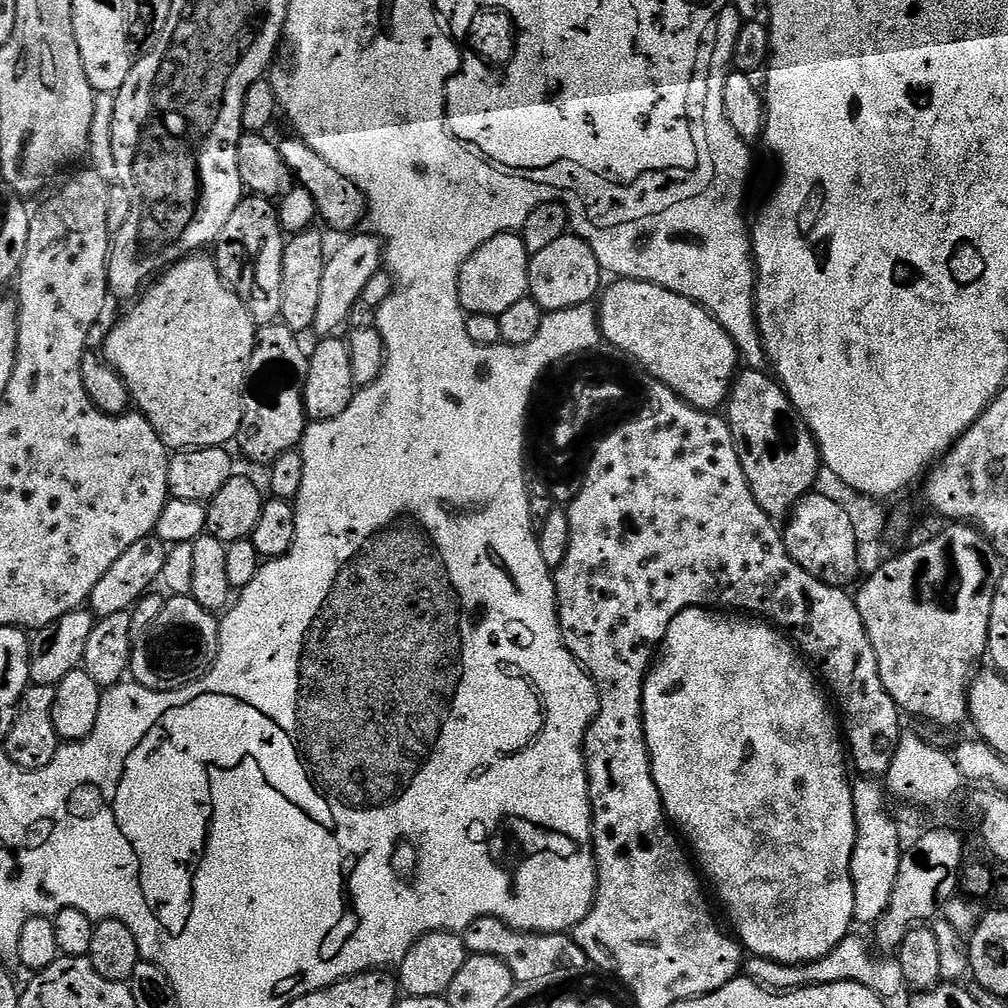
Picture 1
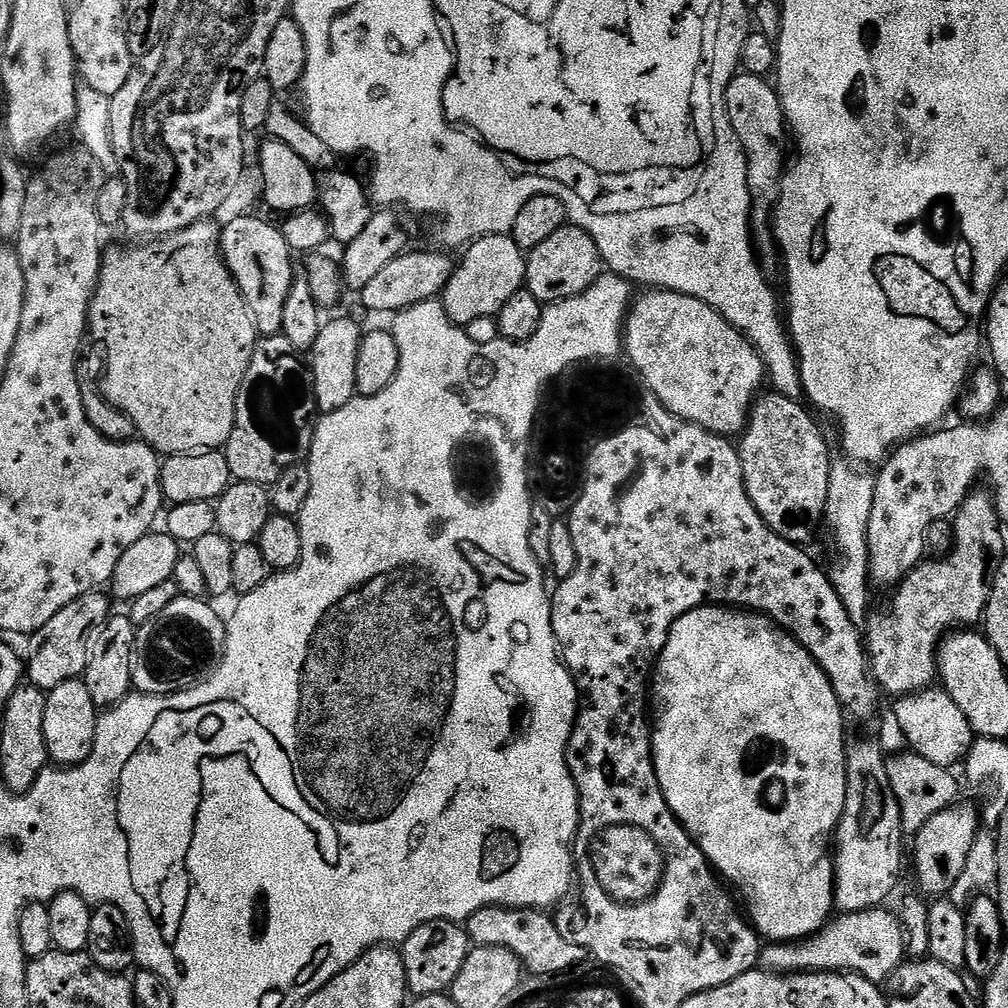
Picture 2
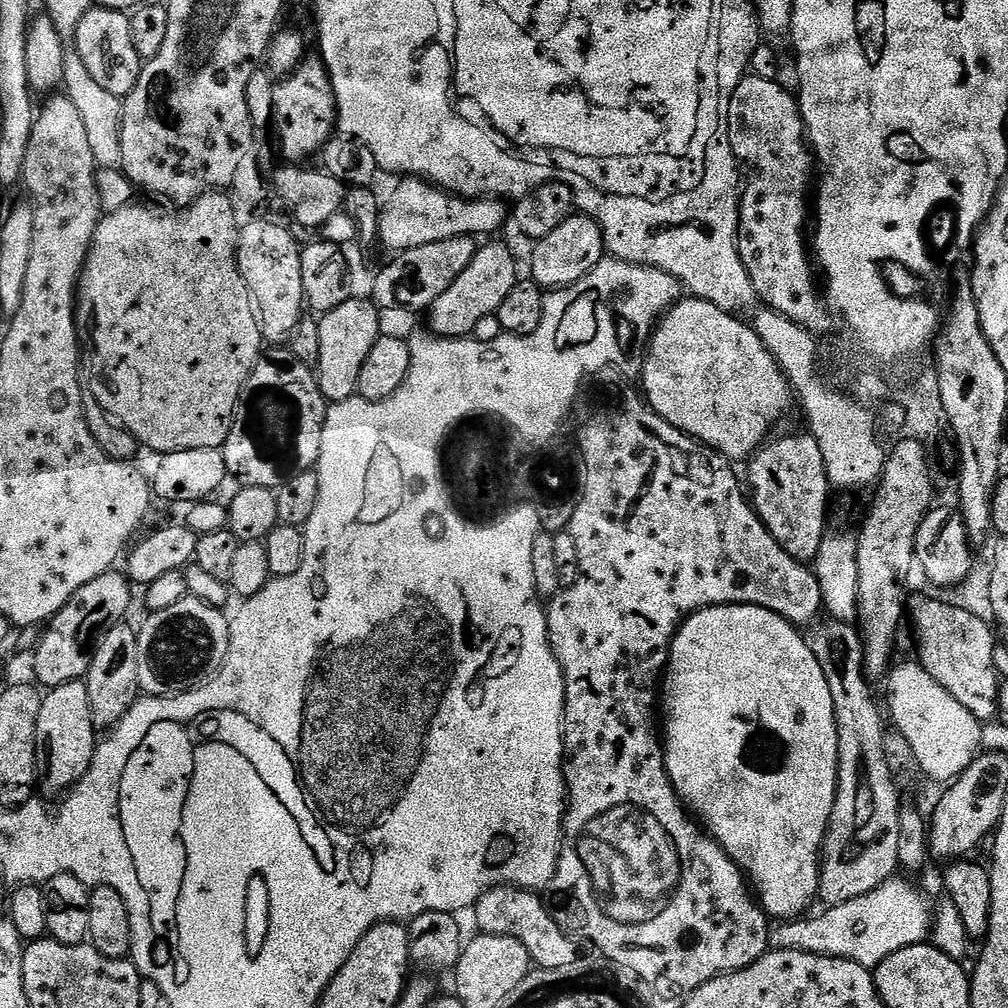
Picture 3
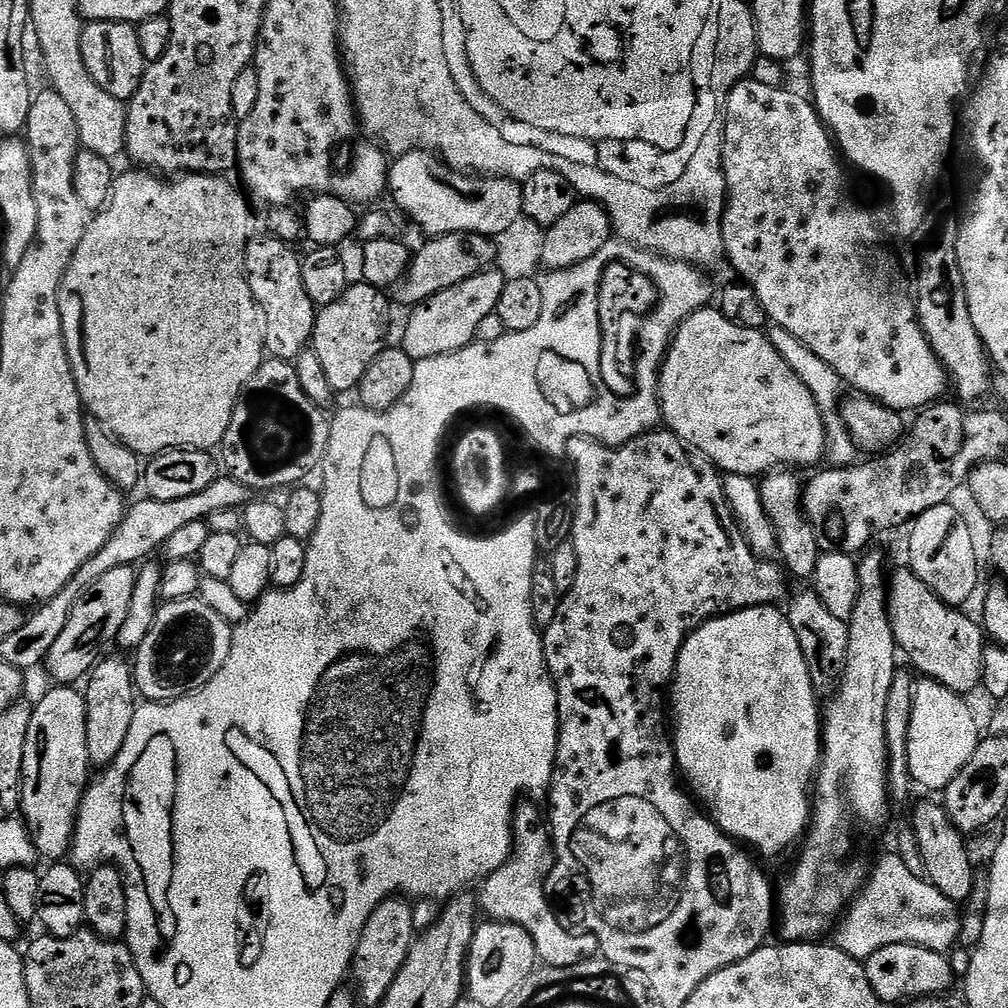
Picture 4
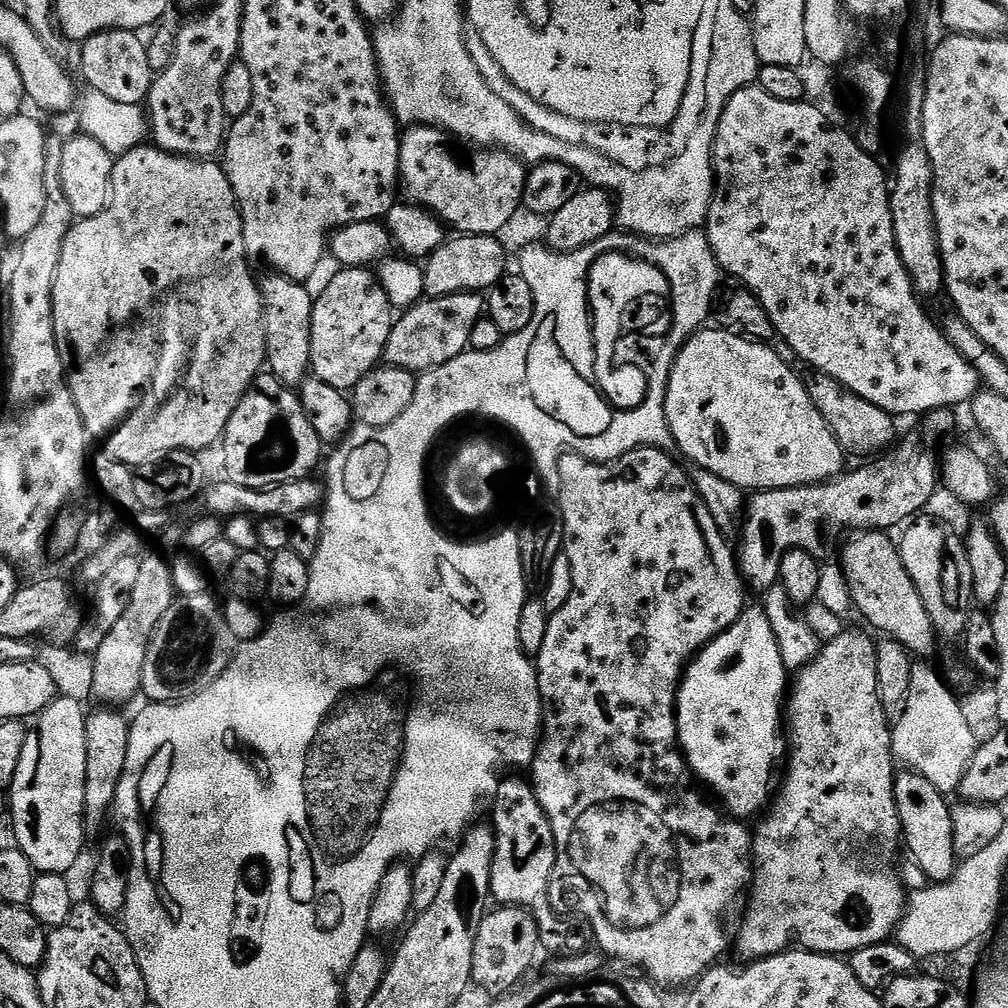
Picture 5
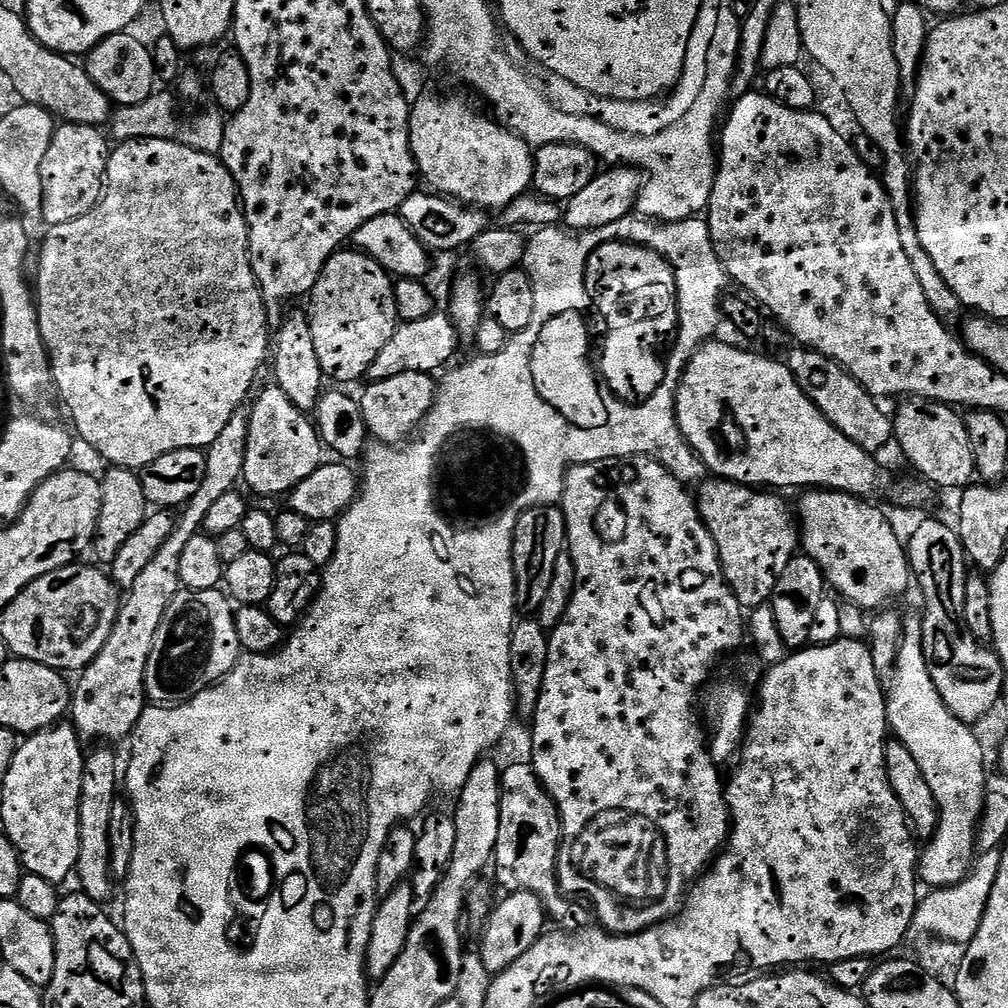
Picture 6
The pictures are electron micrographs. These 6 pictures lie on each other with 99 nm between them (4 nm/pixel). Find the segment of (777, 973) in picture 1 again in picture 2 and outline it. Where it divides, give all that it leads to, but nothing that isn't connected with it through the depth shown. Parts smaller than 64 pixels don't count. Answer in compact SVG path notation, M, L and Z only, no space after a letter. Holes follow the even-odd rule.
M881 906L862 910L861 912L845 912L828 921L823 928L819 928L812 936L805 940L792 942L768 942L761 947L759 967L765 972L855 972L857 976L864 976L877 986L883 985L888 976L906 959L904 946L904 931L898 918L887 907Z

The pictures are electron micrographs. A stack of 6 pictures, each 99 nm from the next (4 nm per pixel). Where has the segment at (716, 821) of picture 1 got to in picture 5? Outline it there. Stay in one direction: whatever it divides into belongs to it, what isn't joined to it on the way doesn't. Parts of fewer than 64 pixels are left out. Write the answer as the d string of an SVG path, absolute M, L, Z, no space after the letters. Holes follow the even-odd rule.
M760 606L758 608L745 607L744 613L738 618L738 622L734 622L734 626L727 628L718 638L710 641L701 652L697 652L692 657L688 667L684 669L684 679L680 681L680 691L676 693L676 734L680 751L684 753L684 758L688 761L688 767L693 777L699 783L701 780L702 783L709 784L724 799L725 805L723 804L723 807L733 817L748 818L744 816L756 815L756 817L759 817L769 807L770 801L773 799L774 784L772 788L772 779L776 776L776 767L779 764L781 767L782 761L790 748L789 741L786 739L786 697L789 692L790 671L783 664L782 651L779 649L778 638L775 637L770 618L767 616L765 609Z

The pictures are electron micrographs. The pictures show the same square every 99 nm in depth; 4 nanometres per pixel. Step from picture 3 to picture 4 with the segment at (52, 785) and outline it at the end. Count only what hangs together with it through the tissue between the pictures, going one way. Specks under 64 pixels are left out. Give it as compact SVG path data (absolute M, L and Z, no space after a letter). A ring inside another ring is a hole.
M52 686L52 689L41 698L35 701L32 717L30 718L30 730L26 730L26 754L22 754L22 798L20 799L19 815L28 828L28 837L32 839L32 845L36 847L37 853L41 857L45 856L45 861L56 862L69 855L72 846L72 835L76 829L76 815L80 809L80 803L84 797L84 790L90 783L90 765L88 762L88 751L86 750L86 702L83 691L72 686Z

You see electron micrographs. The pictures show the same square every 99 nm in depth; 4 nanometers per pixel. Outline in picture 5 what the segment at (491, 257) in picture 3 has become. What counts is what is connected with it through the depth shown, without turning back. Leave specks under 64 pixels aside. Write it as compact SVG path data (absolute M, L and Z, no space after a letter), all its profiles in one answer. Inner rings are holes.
M475 291L422 299L395 317L386 342L384 360L393 368L404 368L413 374L423 374L429 368L442 366L469 351L470 330L474 330L485 312L485 297Z

